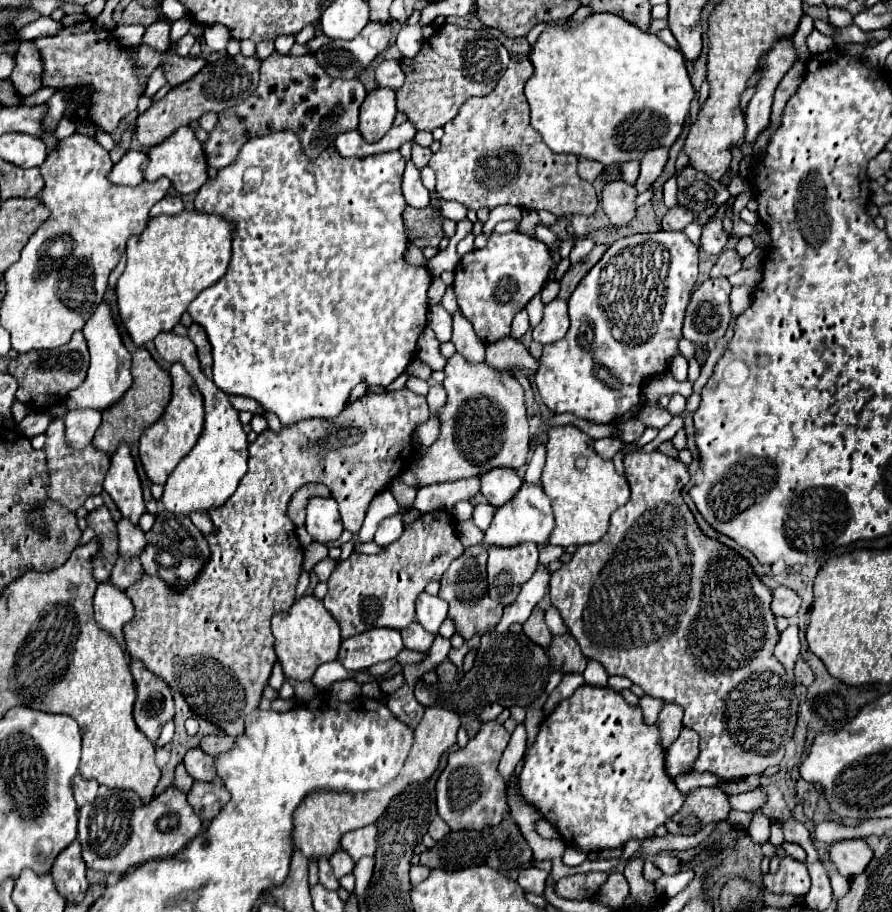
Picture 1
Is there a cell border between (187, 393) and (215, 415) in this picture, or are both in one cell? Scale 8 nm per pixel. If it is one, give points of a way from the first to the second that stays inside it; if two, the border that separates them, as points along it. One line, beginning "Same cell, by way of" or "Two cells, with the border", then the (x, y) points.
Two cells, with the border (194, 449), (204, 430), (204, 400), (200, 390), (197, 388), (196, 382), (192, 379), (190, 373), (186, 371), (186, 368), (181, 363), (173, 364)

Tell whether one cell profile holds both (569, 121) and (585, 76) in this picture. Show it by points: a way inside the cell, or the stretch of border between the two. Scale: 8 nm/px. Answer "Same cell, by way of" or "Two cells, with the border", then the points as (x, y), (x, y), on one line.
Same cell, by way of (578, 114), (574, 85)

